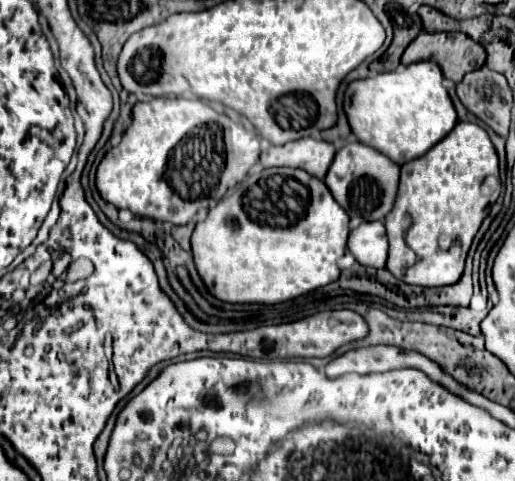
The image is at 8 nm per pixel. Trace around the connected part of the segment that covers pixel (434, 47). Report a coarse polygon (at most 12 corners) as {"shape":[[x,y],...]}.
{"shape":[[420,33],[402,65],[434,61],[458,83],[484,65],[484,47],[464,33]]}

